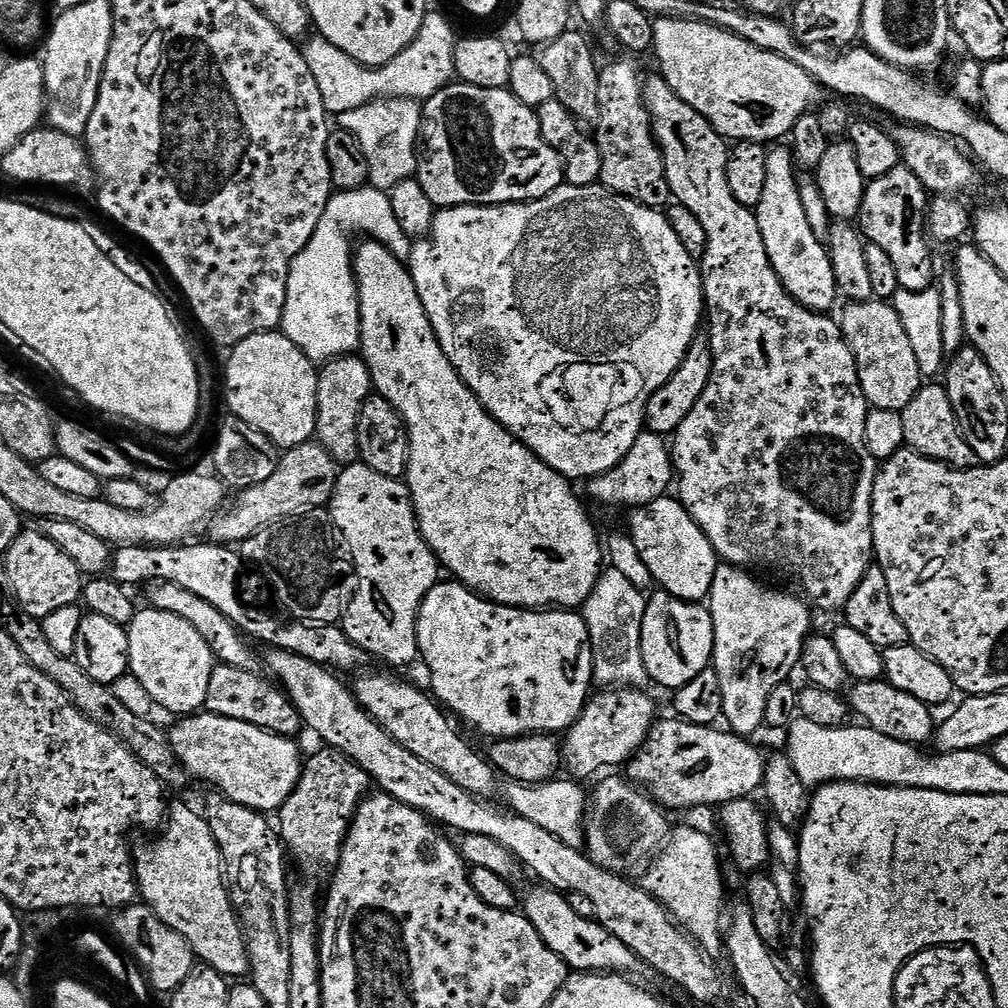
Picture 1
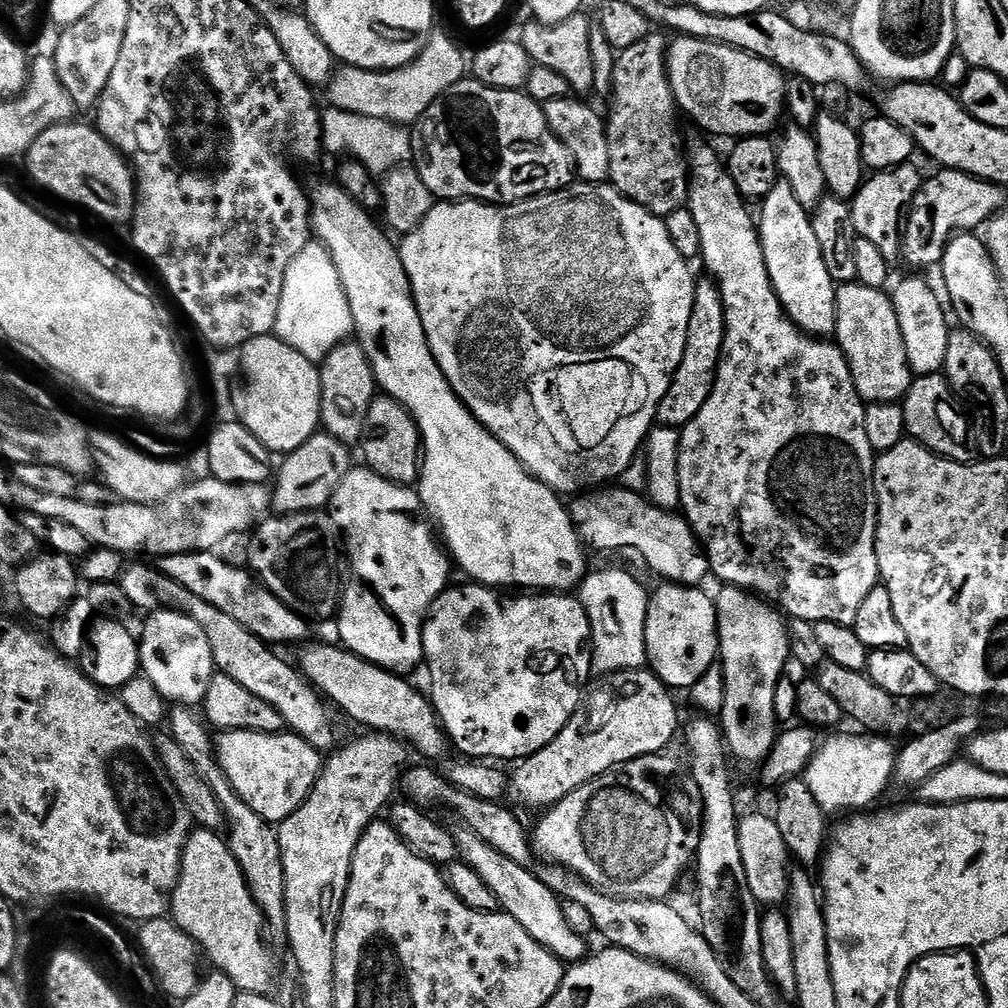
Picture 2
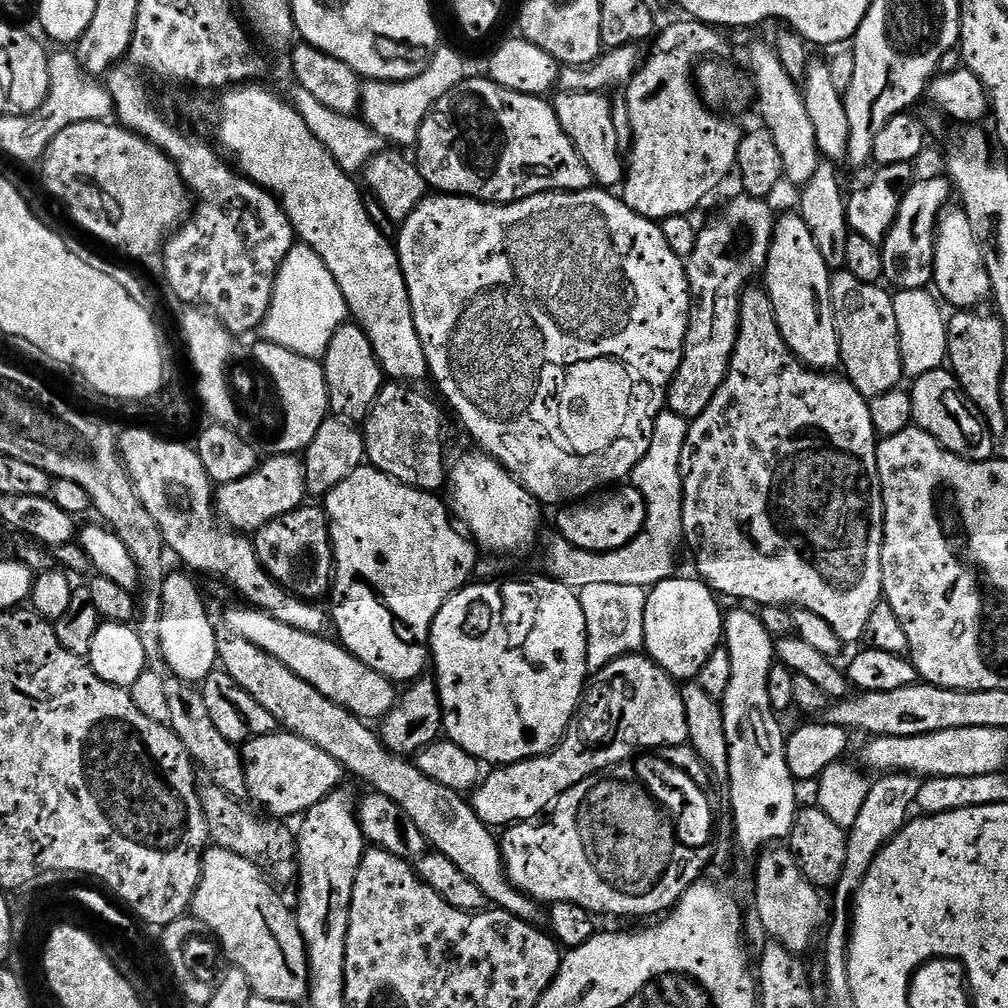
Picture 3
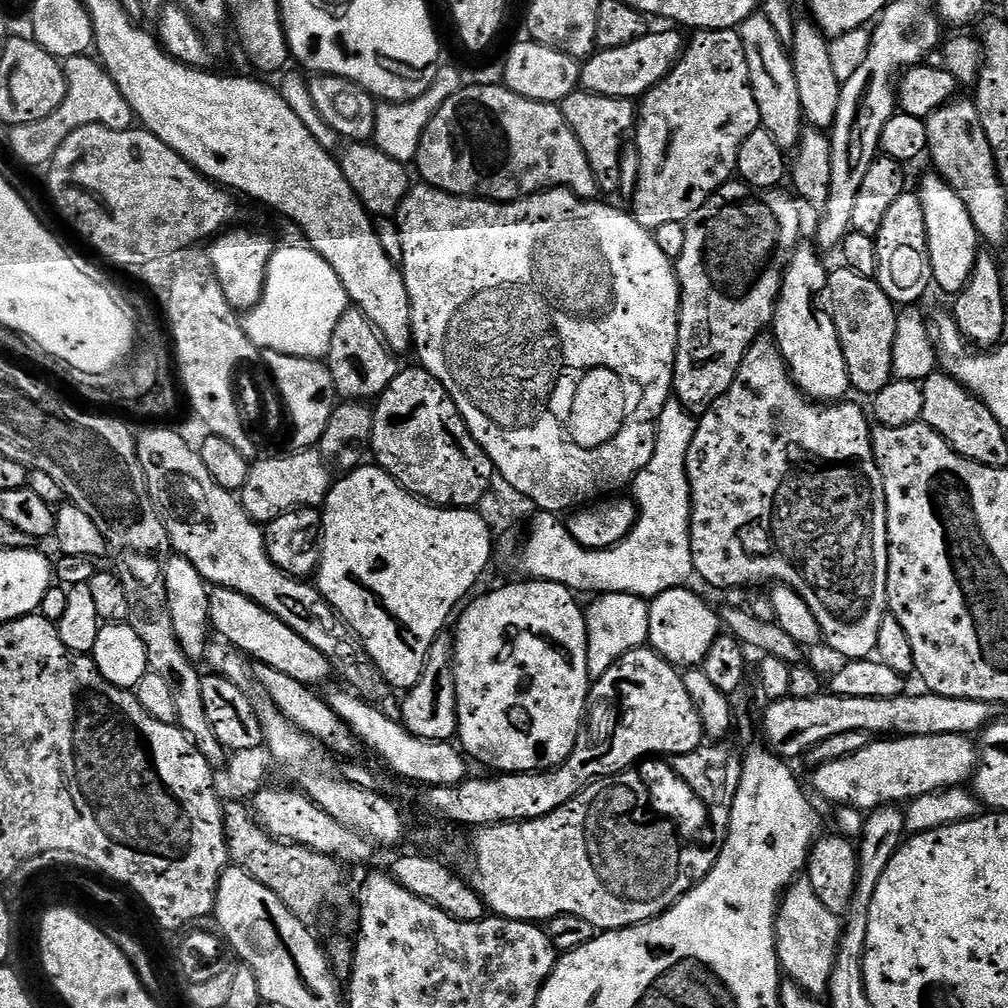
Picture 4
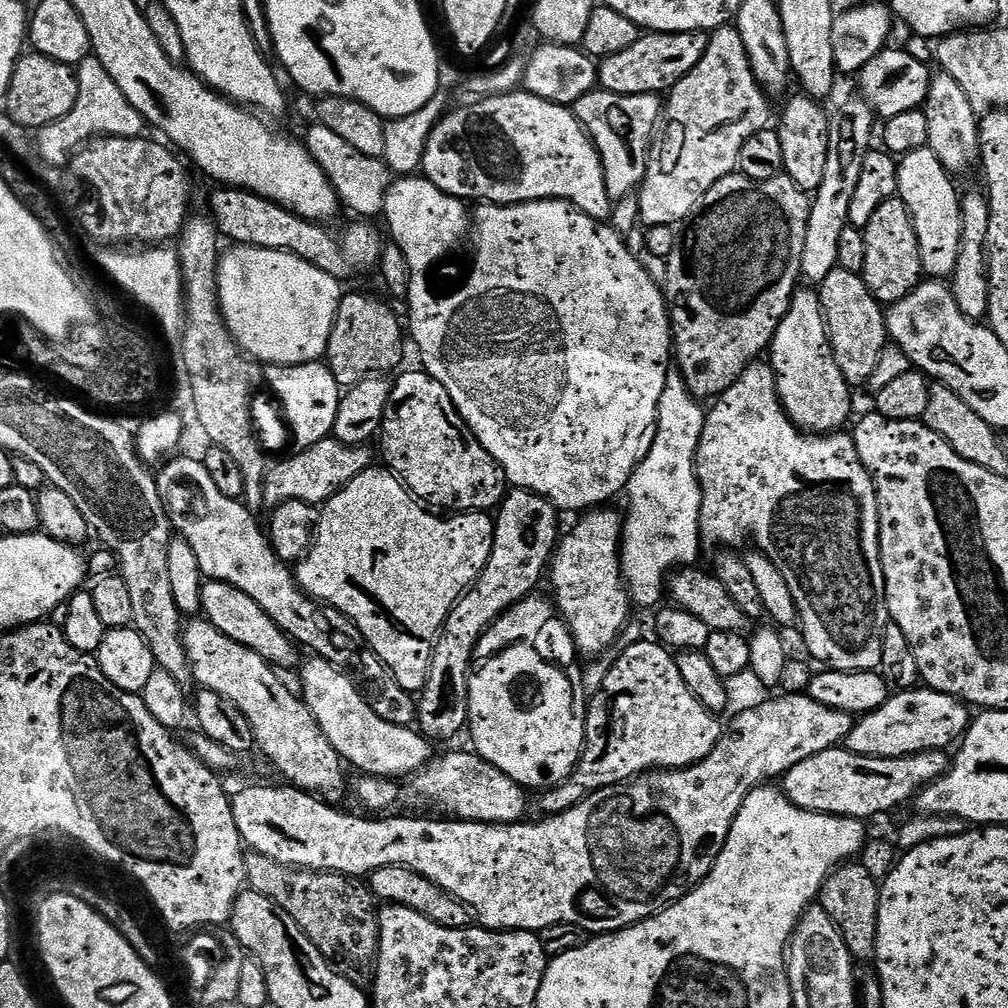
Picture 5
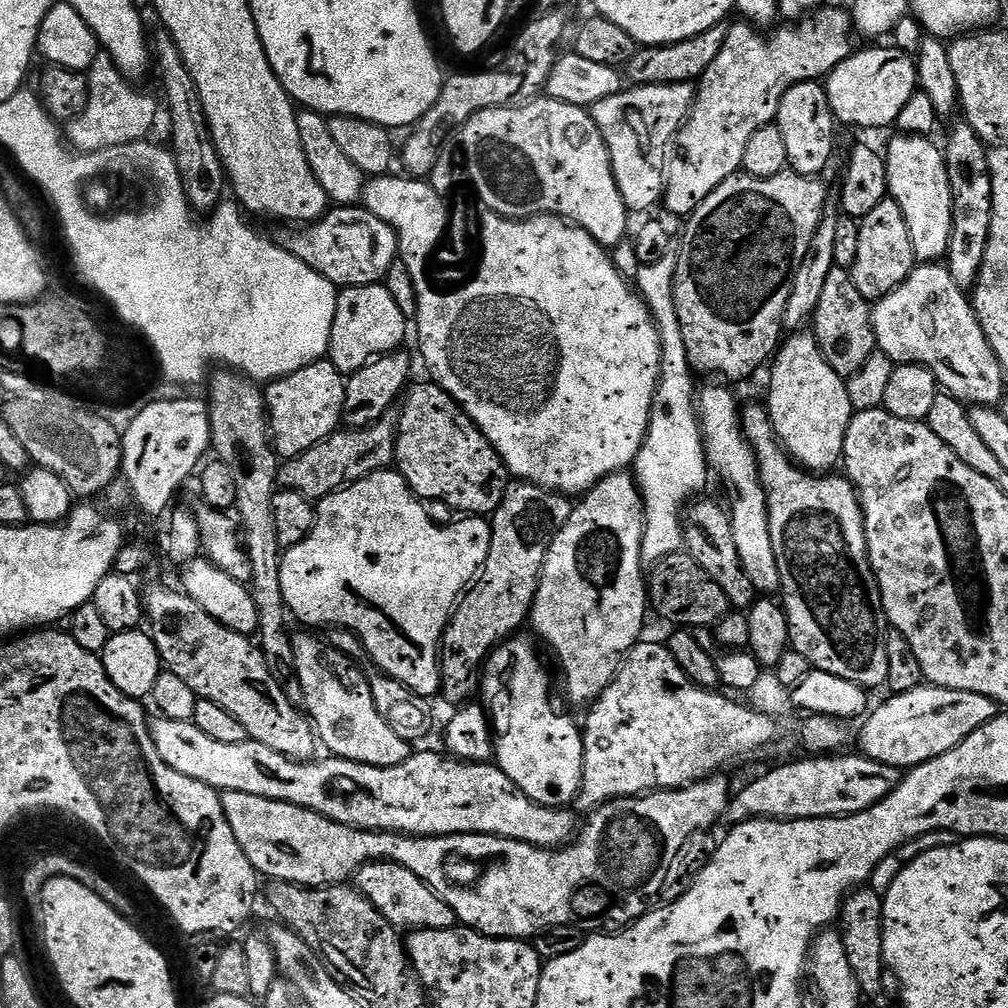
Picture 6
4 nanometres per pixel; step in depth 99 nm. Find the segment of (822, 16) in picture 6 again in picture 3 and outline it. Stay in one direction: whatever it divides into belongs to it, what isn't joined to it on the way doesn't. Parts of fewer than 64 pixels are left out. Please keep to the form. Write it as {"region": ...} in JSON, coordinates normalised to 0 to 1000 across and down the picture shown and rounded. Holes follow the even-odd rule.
{"region":[[[676,18],[673,22],[669,22],[669,26],[661,26],[654,29],[653,35],[646,41],[647,53],[642,53],[641,59],[636,63],[635,68],[629,73],[629,77],[621,84],[621,96],[625,113],[625,126],[628,129],[628,147],[621,155],[621,174],[617,184],[617,197],[621,204],[625,204],[625,208],[629,208],[633,212],[637,212],[637,216],[642,218],[656,219],[661,216],[669,216],[670,214],[681,214],[689,211],[689,206],[721,177],[727,174],[730,166],[730,158],[732,157],[732,145],[734,144],[734,136],[736,127],[733,127],[726,119],[716,119],[709,110],[706,110],[701,103],[694,97],[693,91],[690,89],[688,82],[688,65],[703,58],[718,58],[722,52],[722,40],[718,36],[719,33],[713,27],[705,24],[697,24],[694,20],[686,18]]]}

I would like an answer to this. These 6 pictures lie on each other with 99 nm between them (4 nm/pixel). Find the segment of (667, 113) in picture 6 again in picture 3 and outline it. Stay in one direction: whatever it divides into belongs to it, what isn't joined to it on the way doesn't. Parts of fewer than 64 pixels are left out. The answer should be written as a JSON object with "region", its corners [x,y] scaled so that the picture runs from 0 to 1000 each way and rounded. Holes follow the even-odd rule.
{"region":[[[553,90],[547,96],[546,102],[554,117],[554,125],[558,125],[569,149],[573,149],[573,157],[577,157],[581,169],[585,169],[588,180],[599,188],[614,188],[621,174],[621,159],[613,149],[612,130],[609,129],[606,113],[606,98],[598,91],[565,93]]]}

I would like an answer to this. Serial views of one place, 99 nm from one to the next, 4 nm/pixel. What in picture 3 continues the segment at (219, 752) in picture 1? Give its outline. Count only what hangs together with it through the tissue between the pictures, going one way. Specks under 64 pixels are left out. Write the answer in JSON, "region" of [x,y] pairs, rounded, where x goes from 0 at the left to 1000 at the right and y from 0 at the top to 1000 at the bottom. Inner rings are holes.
{"region":[[[275,724],[268,730],[253,730],[241,739],[240,749],[247,791],[251,795],[254,793],[270,812],[297,811],[343,774],[341,761],[331,756],[323,744],[315,744],[315,740],[304,736],[299,730],[281,724]]]}

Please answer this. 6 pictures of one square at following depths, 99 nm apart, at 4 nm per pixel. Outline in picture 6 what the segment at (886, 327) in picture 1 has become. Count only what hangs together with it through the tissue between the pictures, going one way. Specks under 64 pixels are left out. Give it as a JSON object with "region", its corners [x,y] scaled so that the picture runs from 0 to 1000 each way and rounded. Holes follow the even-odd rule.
{"region":[[[825,266],[815,287],[812,308],[806,313],[804,328],[809,333],[819,359],[827,363],[827,371],[846,373],[859,363],[859,355],[870,348],[869,332],[865,322],[865,302],[847,284],[844,269],[840,266]]]}

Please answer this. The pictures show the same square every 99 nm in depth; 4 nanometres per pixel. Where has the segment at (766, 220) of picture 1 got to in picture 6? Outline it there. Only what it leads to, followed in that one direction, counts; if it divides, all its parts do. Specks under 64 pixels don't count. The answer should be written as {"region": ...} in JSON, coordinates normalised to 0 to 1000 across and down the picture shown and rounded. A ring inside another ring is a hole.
{"region":[[[795,327],[783,332],[775,340],[765,358],[765,365],[766,374],[762,377],[760,404],[762,406],[762,418],[766,420],[766,426],[770,429],[770,435],[774,438],[775,444],[795,464],[807,470],[824,469],[828,465],[825,463],[828,460],[830,463],[834,459],[839,427],[847,412],[838,374],[827,371],[827,363],[823,363],[823,359],[819,359],[809,333],[802,327]]]}

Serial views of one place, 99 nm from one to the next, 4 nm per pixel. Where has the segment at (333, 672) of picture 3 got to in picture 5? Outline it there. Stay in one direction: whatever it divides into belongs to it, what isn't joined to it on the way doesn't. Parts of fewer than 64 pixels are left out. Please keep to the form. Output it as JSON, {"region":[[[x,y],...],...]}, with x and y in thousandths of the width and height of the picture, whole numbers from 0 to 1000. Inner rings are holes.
{"region":[[[206,575],[200,585],[198,601],[204,614],[216,625],[220,625],[220,629],[224,629],[224,633],[252,645],[252,649],[256,649],[275,664],[281,665],[281,663],[290,662],[293,664],[295,662],[294,646],[296,643],[290,632],[285,631],[266,612],[264,605],[260,605],[260,601],[256,601],[256,597],[252,597],[252,593],[248,593],[248,589],[240,589],[240,585],[227,579],[221,579],[215,575]]]}

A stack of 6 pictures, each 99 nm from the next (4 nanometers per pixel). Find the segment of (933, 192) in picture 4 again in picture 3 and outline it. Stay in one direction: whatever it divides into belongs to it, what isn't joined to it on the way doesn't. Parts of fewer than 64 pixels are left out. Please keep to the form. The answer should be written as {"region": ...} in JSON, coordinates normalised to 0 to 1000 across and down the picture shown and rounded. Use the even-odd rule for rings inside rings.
{"region":[[[955,208],[944,209],[938,209],[934,213],[929,227],[929,255],[925,265],[927,286],[938,303],[945,302],[943,305],[948,308],[968,308],[975,303],[972,301],[976,297],[979,299],[983,295],[982,272],[978,268],[970,236],[966,236],[962,216],[958,216]]]}

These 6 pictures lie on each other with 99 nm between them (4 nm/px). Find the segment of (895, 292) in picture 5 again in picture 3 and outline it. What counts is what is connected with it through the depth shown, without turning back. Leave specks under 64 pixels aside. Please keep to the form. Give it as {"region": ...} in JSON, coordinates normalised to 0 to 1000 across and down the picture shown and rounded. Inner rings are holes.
{"region":[[[925,175],[922,179],[910,178],[901,184],[901,189],[893,195],[889,219],[875,243],[877,273],[882,279],[885,277],[886,287],[911,288],[921,286],[926,281],[929,227],[935,211],[941,205],[940,197],[946,194],[944,180],[933,175]]]}

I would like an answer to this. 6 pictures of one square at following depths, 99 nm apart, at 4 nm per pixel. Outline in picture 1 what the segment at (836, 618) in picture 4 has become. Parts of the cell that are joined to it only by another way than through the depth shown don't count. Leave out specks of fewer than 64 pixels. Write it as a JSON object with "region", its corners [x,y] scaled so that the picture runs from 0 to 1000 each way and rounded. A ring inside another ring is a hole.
{"region":[[[648,73],[647,76],[642,76],[642,78],[639,79],[639,99],[643,102],[643,112],[647,114],[647,131],[651,135],[651,144],[655,147],[655,152],[659,158],[659,176],[663,182],[664,191],[669,195],[670,201],[675,202],[681,208],[685,208],[685,212],[688,212],[688,216],[692,216],[692,220],[696,220],[696,228],[700,228],[700,236],[702,237],[700,240],[700,248],[698,249],[698,257],[696,259],[696,273],[698,276],[700,329],[702,325],[703,337],[701,340],[704,342],[704,348],[706,350],[706,370],[700,379],[700,387],[696,387],[696,395],[692,395],[692,399],[688,399],[688,407],[685,407],[685,411],[681,411],[681,419],[677,419],[677,423],[673,423],[673,427],[669,430],[669,436],[665,440],[669,468],[673,473],[673,484],[675,480],[673,495],[685,510],[685,514],[688,514],[688,518],[692,518],[692,522],[700,530],[704,542],[710,547],[711,553],[713,553],[717,559],[726,560],[729,563],[737,563],[739,565],[751,565],[750,563],[775,563],[776,566],[783,567],[783,569],[790,574],[791,581],[795,583],[793,586],[796,588],[797,594],[801,596],[807,604],[813,605],[813,603],[814,603],[817,607],[825,607],[828,603],[829,606],[836,604],[837,600],[841,598],[843,589],[847,589],[851,577],[855,577],[859,565],[866,563],[867,560],[867,549],[865,546],[865,491],[867,490],[867,478],[869,477],[871,458],[863,450],[863,446],[859,446],[859,415],[863,408],[863,402],[860,395],[857,393],[855,383],[851,379],[851,363],[847,359],[847,351],[839,339],[837,328],[833,326],[832,320],[830,320],[824,313],[816,310],[806,310],[800,304],[796,304],[781,288],[779,288],[776,284],[776,280],[772,276],[772,272],[766,267],[764,256],[760,252],[760,244],[756,240],[756,228],[752,228],[749,209],[740,204],[736,204],[736,200],[732,200],[732,196],[728,196],[728,192],[724,192],[724,181],[720,181],[720,161],[722,160],[722,152],[724,150],[723,140],[719,139],[717,135],[713,135],[704,125],[704,121],[700,121],[700,117],[696,117],[696,113],[692,113],[692,109],[688,109],[688,105],[681,105],[681,101],[677,101],[677,97],[673,97],[673,93],[669,93],[669,89],[665,89],[665,85],[659,80],[659,76],[654,73]]]}

